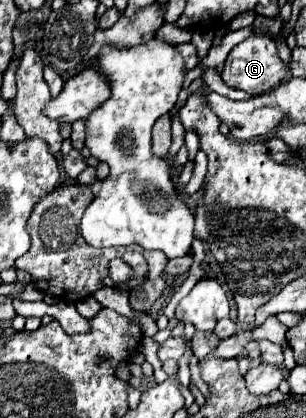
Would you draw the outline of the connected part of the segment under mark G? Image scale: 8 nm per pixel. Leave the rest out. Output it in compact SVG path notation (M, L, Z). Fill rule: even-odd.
M254 34L250 38L246 38L244 42L236 44L230 50L230 54L226 58L226 64L224 64L224 70L222 70L222 80L230 88L244 90L252 96L262 94L262 92L278 86L282 82L282 78L284 78L284 64L276 54L274 38L268 36L268 34Z

